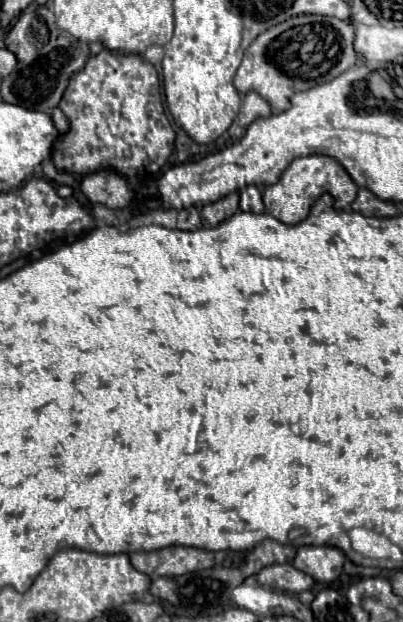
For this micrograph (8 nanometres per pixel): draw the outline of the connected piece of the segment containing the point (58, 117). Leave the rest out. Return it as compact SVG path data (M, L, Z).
M55 108L55 110L51 112L51 118L53 118L55 128L57 128L61 134L67 134L67 132L69 132L69 120L67 120L67 116L65 116L59 108Z

